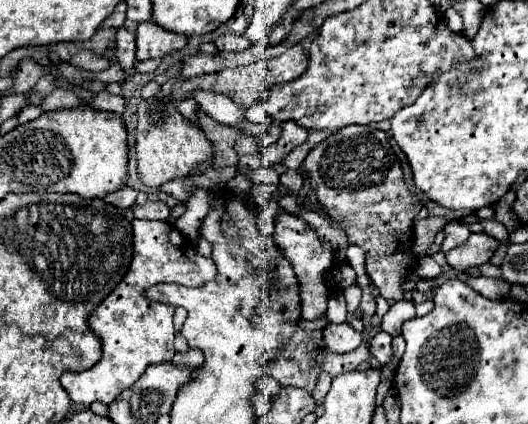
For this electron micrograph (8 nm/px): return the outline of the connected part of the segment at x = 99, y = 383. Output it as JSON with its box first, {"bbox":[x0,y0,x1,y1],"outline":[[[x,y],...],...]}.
{"bbox":[61,219,217,407],"outline":[[[135,219],[133,233],[133,261],[127,277],[123,277],[123,281],[111,291],[107,299],[101,301],[99,307],[95,307],[95,313],[91,315],[91,329],[103,341],[101,361],[87,371],[65,371],[61,375],[61,385],[69,393],[71,401],[85,407],[95,401],[109,405],[121,391],[129,389],[149,365],[167,363],[175,355],[175,307],[153,303],[143,297],[143,291],[157,283],[197,287],[205,285],[217,275],[215,261],[211,257],[199,255],[193,243],[167,221]]]}

